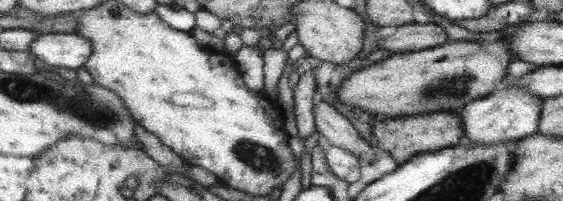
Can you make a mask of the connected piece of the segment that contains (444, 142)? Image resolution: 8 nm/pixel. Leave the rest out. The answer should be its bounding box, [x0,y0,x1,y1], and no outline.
[371,112,464,166]

